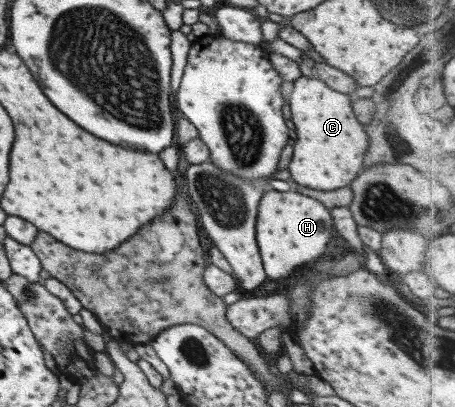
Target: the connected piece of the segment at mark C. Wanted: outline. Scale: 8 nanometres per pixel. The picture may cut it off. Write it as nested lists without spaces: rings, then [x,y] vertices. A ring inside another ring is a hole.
[[[299,75],[286,92],[291,122],[295,126],[293,158],[287,166],[291,180],[295,184],[307,186],[313,190],[337,190],[348,186],[357,176],[361,158],[366,153],[369,141],[364,125],[353,114],[352,97],[342,92],[331,90],[322,80],[315,76]],[[329,160],[329,162],[315,162]]]

